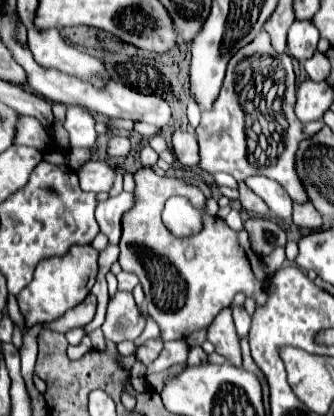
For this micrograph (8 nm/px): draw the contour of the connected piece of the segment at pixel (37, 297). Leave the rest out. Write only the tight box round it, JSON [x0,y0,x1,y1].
[16,244,98,328]

